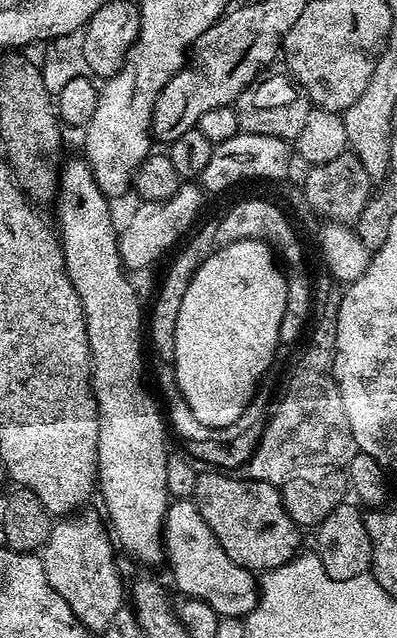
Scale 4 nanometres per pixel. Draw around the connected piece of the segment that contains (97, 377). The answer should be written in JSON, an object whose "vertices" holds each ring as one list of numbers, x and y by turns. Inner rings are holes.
{"vertices":[[76,157,76,159,72,159,63,164,62,170,60,172,60,189,59,192,54,200,54,206,56,206,56,215,58,218,60,218,60,227,58,226,58,238,63,246,64,249,64,264,66,265,66,269,68,270,68,276,70,277,70,281,74,285,74,289,78,293,78,297,80,298,80,304,82,305,82,309,84,310,84,320,86,321,86,333,88,334,88,344,90,345,90,353,92,354,92,389,96,397,96,406,100,412,100,428,98,429,98,457,96,458,96,465,98,468,98,495,100,491,100,495,102,498,104,498,104,507,106,510,108,510,107,518,110,520,110,527,111,530,114,532,116,530,115,538,118,540,120,538,120,543,122,546,125,547,126,550,129,551,130,554,133,555,134,558,137,559,140,563,160,563,163,564,166,559,166,548,164,545,164,518,168,515,168,509,170,506,170,496,168,494,168,486,166,485,166,461,168,460,168,456,170,454,170,448,168,448,168,439,170,440,170,431,169,428,166,426,166,419,165,416,162,414,162,407,159,402,154,398,152,400,152,395,150,392,147,391,146,388,144,388,144,347,146,351,146,343,144,340,144,343,142,340,140,340,140,331,142,335,142,315,140,319,140,299,138,296,136,296,136,291,134,288,132,288,132,283,130,280,127,279,129,276,126,274,126,268,123,263,120,261,120,241,118,238,118,227,115,227,114,224,112,224,112,211,110,208,108,208,108,203,110,203,109,196,104,195,102,193,102,189,98,189,98,185,94,181,94,173,92,170,88,168,87,163,84,162,83,158]]}

